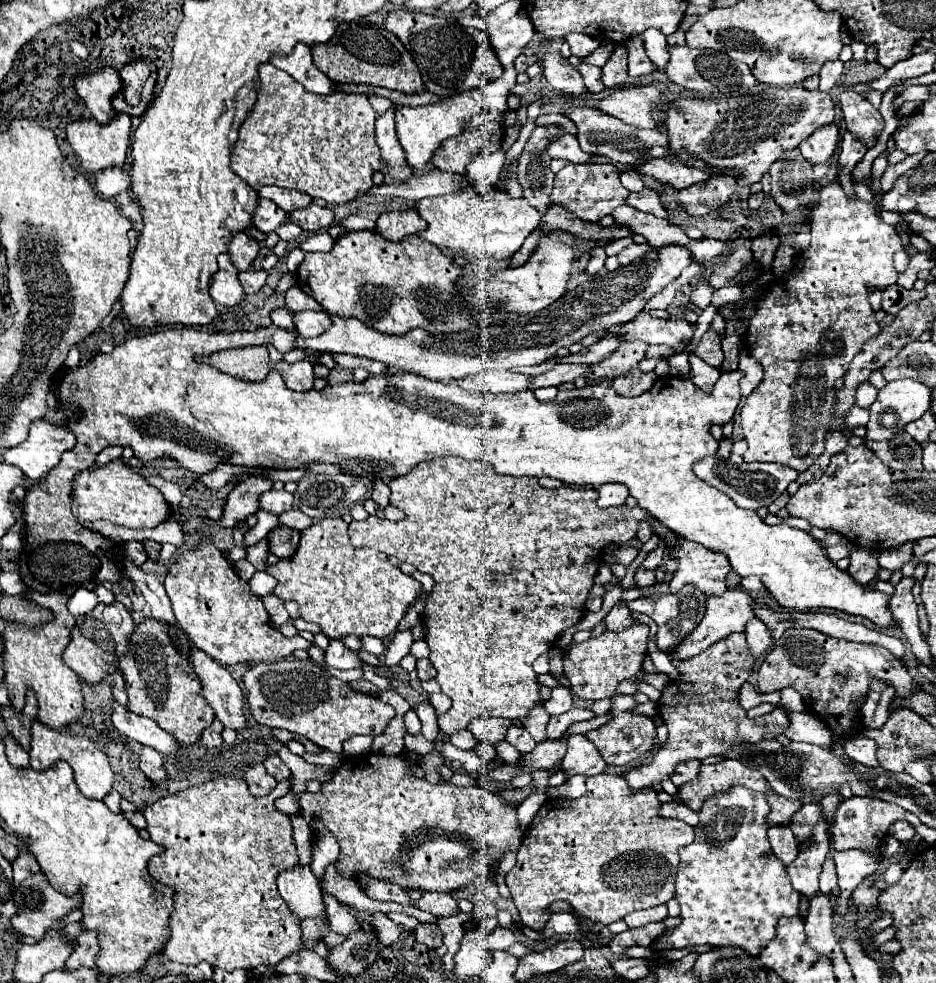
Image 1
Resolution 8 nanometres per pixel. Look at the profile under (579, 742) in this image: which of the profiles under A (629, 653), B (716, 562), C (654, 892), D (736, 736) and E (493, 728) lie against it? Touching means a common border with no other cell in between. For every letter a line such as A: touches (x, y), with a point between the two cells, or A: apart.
A: apart
B: apart
C: touches (597, 774)
D: apart
E: apart

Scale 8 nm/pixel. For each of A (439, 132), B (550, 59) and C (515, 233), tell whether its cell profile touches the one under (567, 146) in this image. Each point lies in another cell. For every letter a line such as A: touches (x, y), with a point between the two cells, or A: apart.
A: apart
B: apart
C: apart

